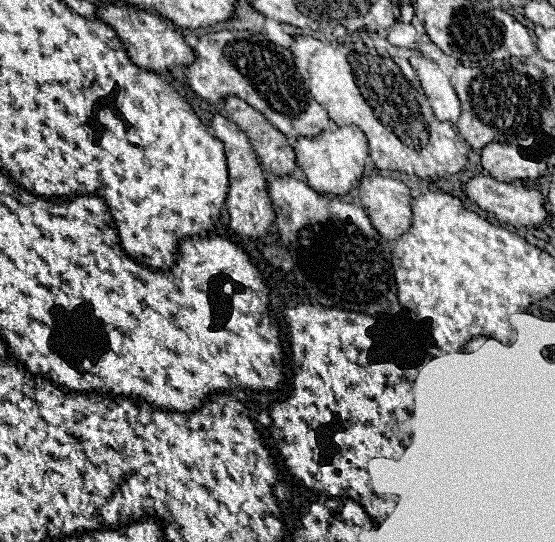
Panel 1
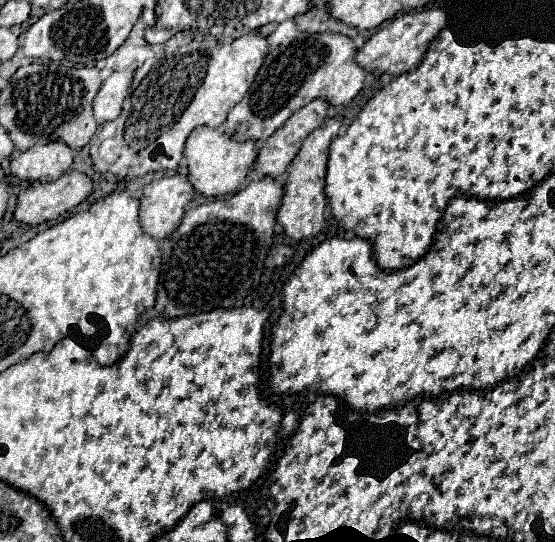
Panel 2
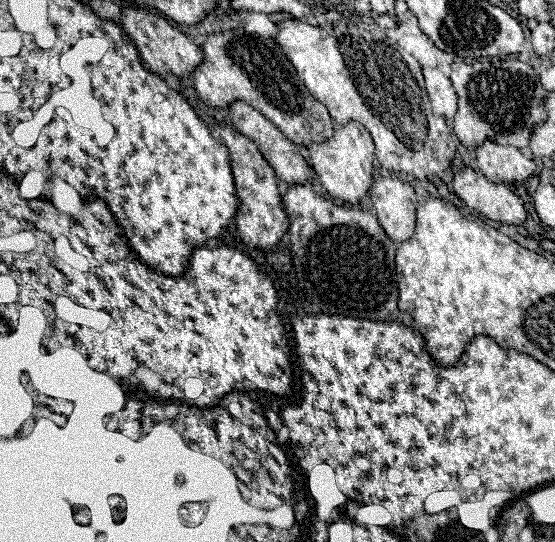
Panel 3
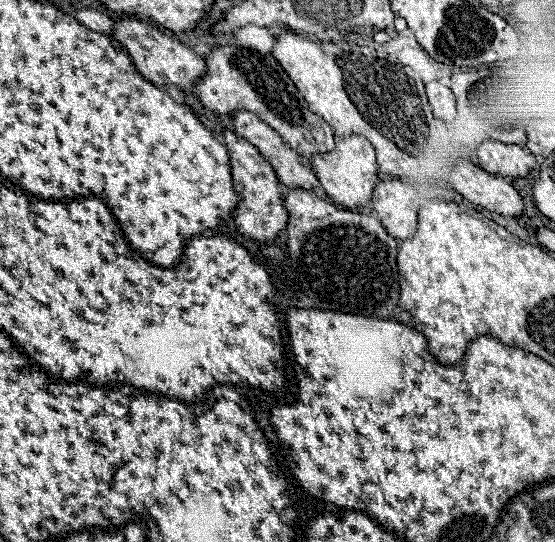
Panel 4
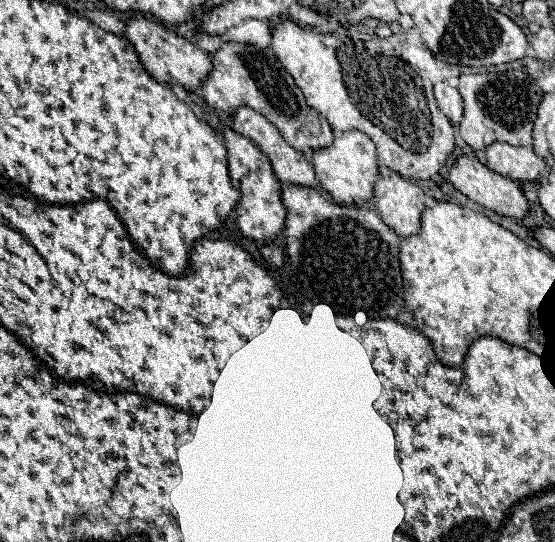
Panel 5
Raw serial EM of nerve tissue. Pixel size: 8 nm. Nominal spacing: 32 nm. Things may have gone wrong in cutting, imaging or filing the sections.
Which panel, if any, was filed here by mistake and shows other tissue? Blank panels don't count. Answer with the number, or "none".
none

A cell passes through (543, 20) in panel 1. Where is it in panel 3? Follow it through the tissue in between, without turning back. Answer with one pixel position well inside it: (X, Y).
(532, 7)

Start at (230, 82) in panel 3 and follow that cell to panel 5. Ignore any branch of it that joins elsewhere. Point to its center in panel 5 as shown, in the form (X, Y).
(242, 75)

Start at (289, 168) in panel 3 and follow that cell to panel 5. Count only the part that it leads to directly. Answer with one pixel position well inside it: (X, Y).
(291, 168)

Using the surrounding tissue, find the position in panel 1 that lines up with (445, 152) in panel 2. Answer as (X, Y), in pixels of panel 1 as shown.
(109, 152)

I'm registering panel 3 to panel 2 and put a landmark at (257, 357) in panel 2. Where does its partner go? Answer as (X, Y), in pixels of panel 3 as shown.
(298, 358)

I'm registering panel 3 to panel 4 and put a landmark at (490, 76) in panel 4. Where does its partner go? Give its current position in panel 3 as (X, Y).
(492, 71)

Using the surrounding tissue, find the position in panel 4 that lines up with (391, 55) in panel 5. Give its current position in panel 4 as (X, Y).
(387, 59)

